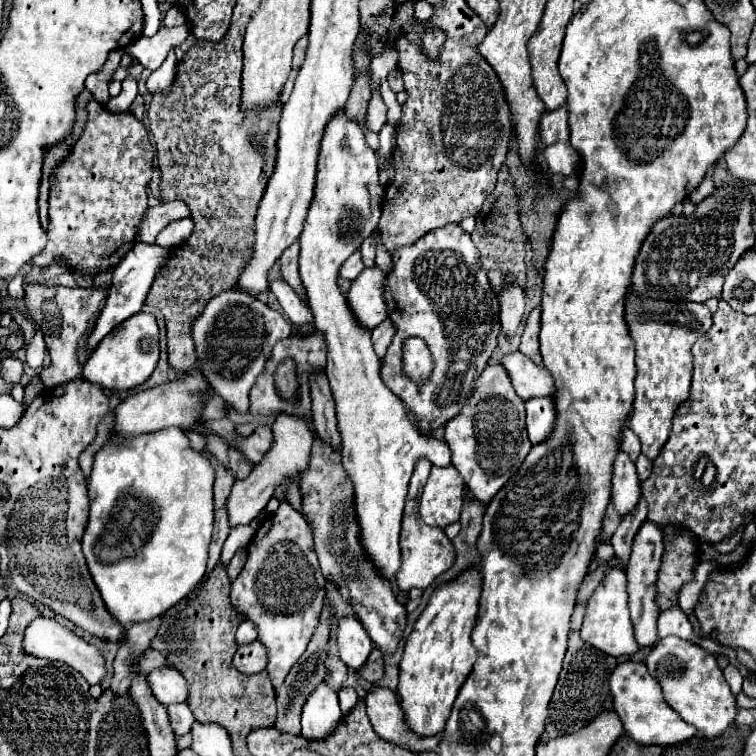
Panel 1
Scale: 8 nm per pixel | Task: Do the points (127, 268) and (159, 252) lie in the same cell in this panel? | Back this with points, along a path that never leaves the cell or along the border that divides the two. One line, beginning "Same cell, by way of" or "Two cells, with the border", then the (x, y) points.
Same cell, by way of (132, 262)

